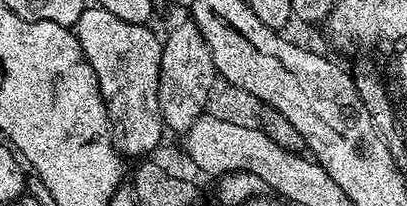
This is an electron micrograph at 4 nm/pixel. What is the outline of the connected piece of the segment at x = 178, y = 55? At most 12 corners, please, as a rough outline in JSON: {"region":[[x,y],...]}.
{"region":[[194,20],[162,44],[158,103],[164,126],[185,133],[216,82]]}

